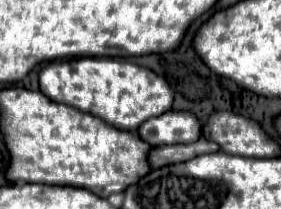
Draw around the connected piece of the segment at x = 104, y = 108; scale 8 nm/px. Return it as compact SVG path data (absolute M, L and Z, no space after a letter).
M76 58L48 62L38 72L38 84L40 92L50 100L88 112L96 118L102 118L106 124L128 132L134 132L144 120L170 110L174 100L174 94L164 78L138 64L114 58Z

